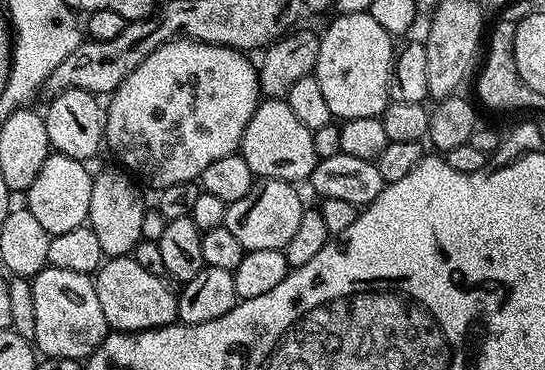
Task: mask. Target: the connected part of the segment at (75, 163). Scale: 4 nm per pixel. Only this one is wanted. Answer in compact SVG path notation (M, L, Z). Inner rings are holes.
M51 153L44 161L40 173L36 173L36 181L32 181L32 185L24 192L25 210L30 211L36 221L40 221L41 227L49 235L69 233L89 220L94 175L86 167L89 166L83 160Z

